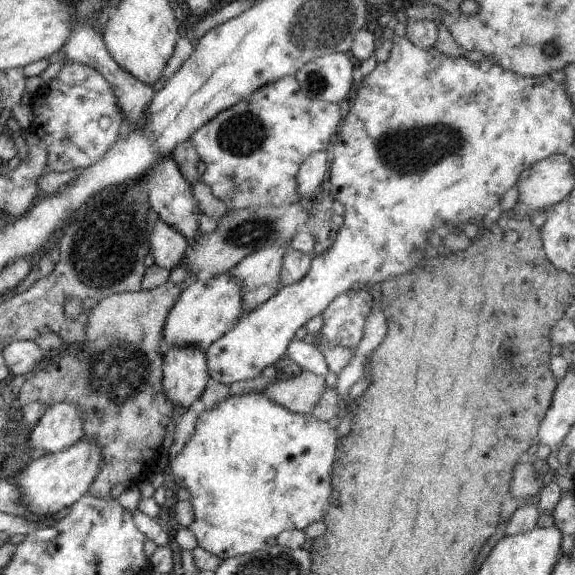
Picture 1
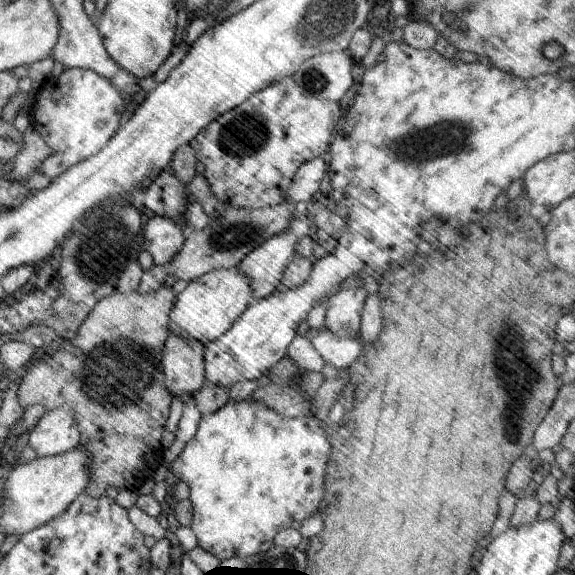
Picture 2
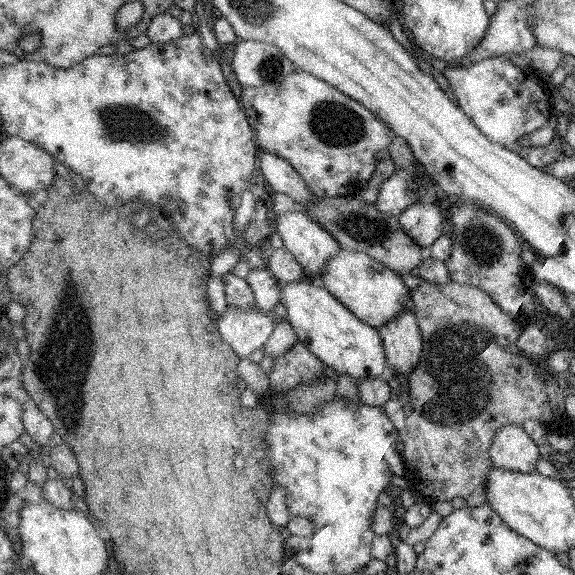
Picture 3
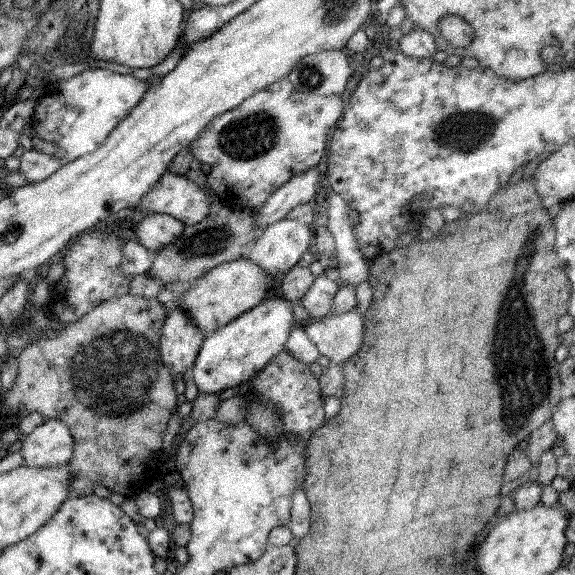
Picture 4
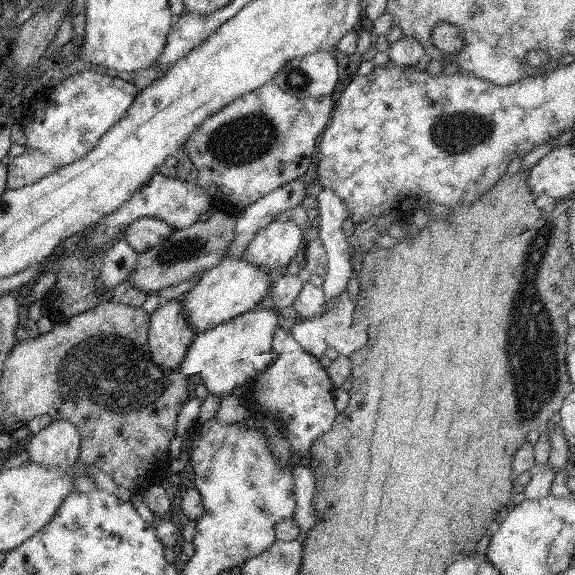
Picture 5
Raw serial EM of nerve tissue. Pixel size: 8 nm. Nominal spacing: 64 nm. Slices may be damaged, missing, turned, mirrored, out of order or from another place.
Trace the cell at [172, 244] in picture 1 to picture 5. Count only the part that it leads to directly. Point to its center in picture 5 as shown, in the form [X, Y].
[144, 232]

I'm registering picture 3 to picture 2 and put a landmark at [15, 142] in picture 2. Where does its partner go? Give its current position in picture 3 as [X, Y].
[568, 131]

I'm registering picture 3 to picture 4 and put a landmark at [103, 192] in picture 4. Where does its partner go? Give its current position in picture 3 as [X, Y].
[480, 181]

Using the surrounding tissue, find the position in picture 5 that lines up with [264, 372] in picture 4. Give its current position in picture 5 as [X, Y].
[274, 368]

